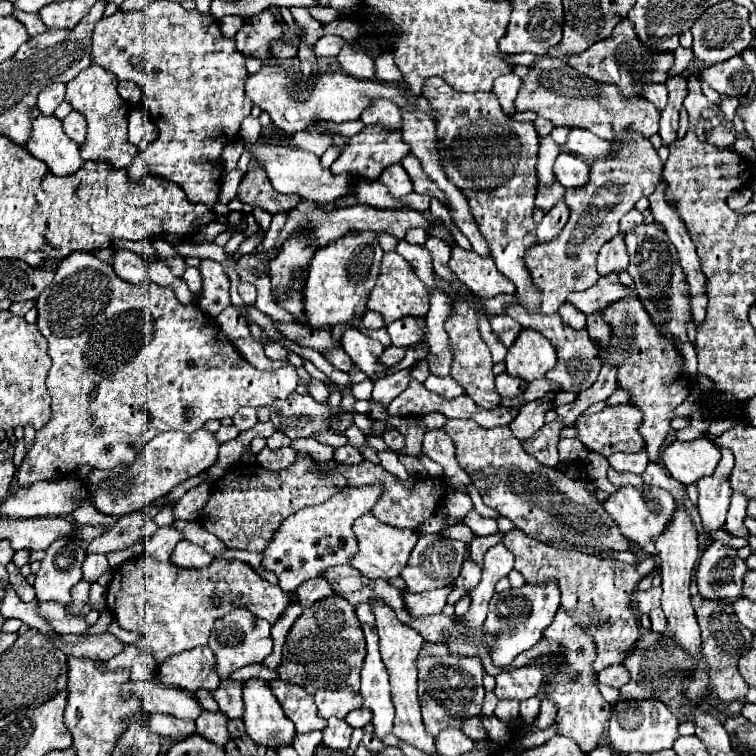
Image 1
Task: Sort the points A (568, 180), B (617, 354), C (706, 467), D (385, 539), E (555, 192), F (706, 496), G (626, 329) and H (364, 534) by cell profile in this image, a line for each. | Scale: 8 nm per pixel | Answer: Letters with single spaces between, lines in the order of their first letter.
A
B G
C
D H
E
F

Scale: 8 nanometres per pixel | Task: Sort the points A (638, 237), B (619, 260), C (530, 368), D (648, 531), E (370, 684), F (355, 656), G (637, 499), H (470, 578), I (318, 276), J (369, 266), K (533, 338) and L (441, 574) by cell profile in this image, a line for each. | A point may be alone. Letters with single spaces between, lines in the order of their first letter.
A
B
C K
D G
E
F
H
I J
L

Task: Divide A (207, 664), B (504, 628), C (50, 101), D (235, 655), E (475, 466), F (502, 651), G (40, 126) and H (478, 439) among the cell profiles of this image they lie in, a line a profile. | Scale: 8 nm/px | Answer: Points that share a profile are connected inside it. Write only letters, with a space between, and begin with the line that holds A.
A
B F
C
D
E H
G

